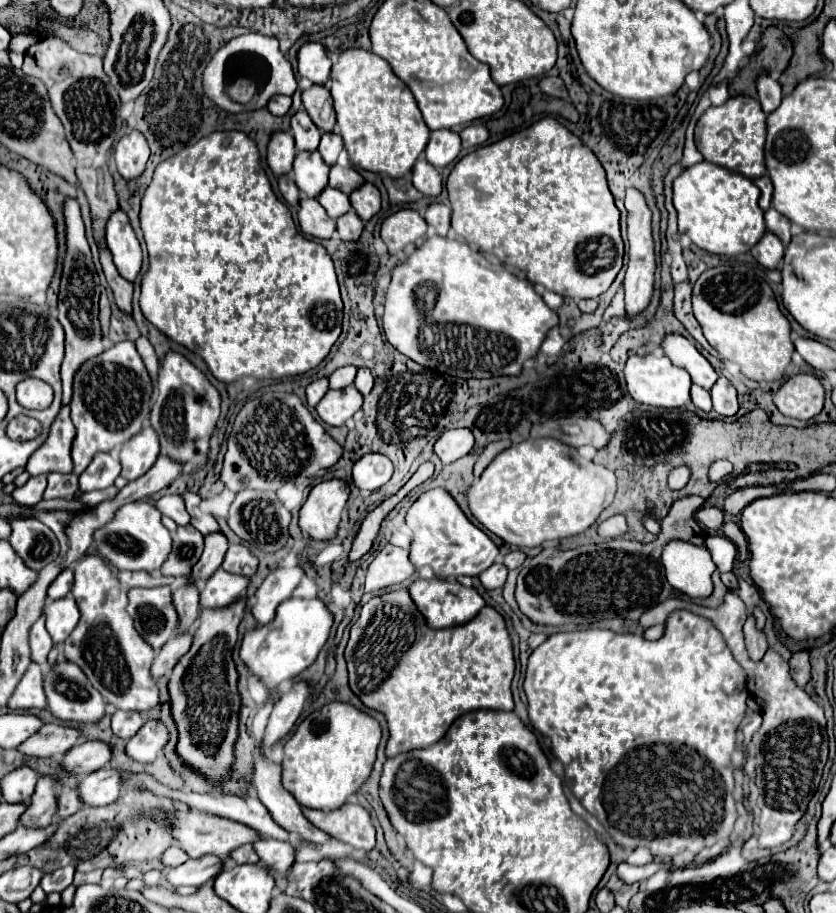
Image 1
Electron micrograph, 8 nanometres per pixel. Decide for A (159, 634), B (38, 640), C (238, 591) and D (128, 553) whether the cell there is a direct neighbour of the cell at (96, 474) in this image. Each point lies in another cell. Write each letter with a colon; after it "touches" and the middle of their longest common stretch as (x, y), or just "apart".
A: apart
B: apart
C: apart
D: apart

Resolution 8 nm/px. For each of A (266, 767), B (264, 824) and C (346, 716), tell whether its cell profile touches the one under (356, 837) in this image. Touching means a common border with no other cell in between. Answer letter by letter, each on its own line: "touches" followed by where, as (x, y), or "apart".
A: touches (315, 824)
B: apart
C: touches (322, 809)

